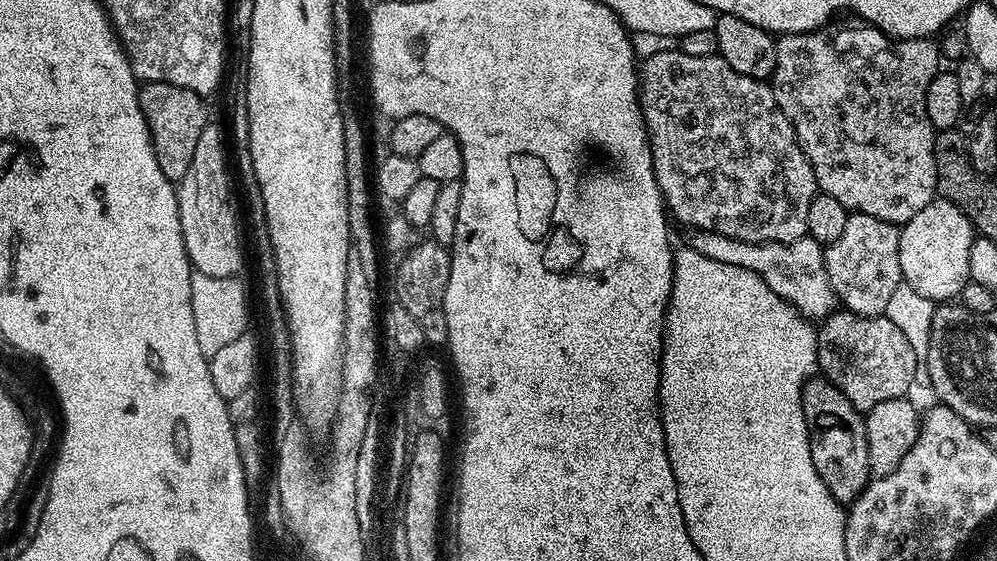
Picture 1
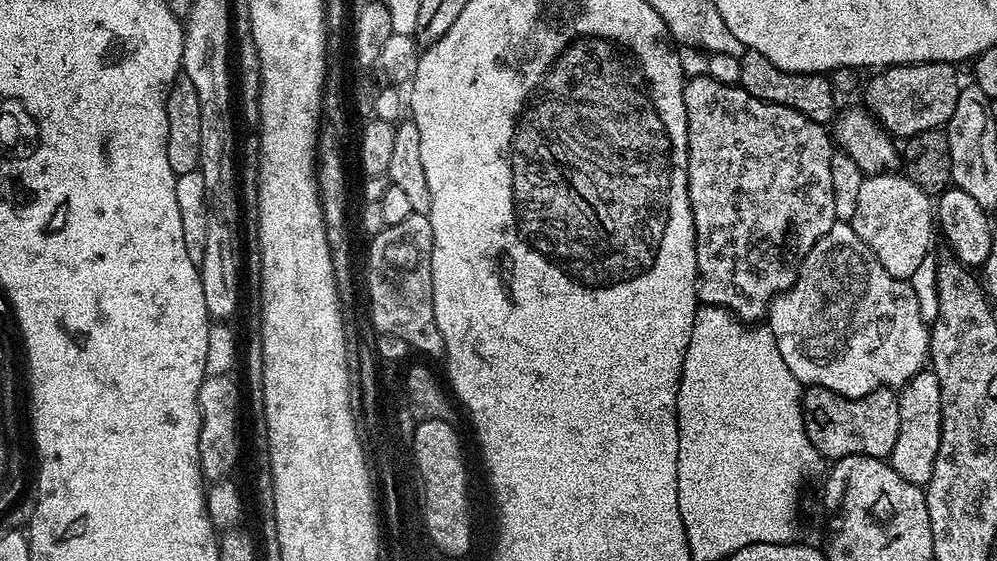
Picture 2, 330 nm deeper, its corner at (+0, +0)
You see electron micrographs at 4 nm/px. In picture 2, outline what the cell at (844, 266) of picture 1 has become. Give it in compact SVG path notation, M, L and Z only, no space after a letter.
M883 172L881 176L865 175L858 194L858 206L850 222L852 229L874 250L878 262L886 266L896 280L909 281L922 260L933 251L934 200L904 174Z

